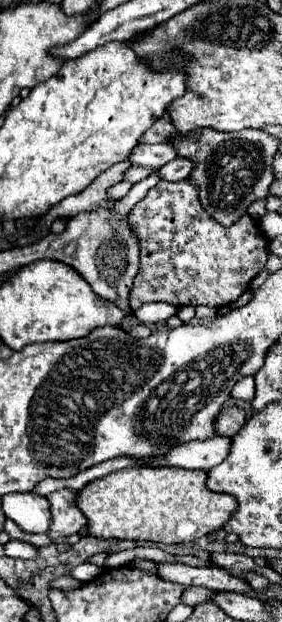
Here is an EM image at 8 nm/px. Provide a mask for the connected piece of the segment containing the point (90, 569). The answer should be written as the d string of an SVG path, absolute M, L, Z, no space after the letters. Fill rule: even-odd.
M85 562L75 567L71 572L71 576L82 582L89 582L99 576L99 568L94 564Z

